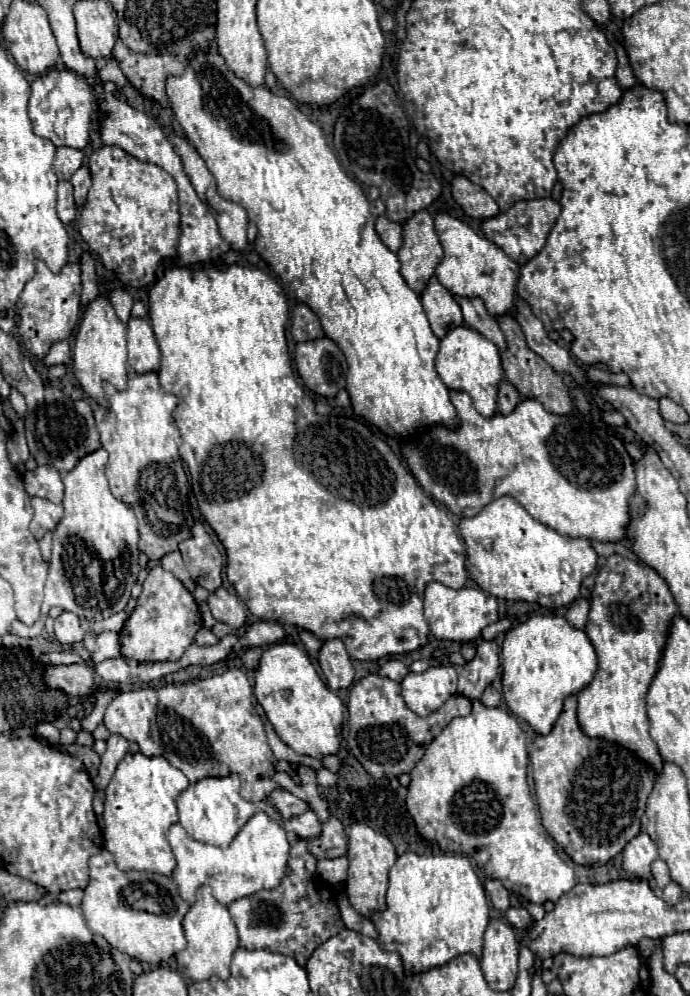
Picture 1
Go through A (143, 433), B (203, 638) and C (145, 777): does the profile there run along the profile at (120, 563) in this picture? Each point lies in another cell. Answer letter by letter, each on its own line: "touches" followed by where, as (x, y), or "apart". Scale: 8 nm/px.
A: touches (120, 498)
B: apart
C: apart

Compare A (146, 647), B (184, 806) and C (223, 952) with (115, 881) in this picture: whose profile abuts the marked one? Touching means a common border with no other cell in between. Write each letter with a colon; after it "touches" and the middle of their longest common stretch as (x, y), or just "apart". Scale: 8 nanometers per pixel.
A: apart
B: apart
C: touches (183, 932)

